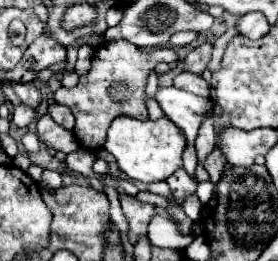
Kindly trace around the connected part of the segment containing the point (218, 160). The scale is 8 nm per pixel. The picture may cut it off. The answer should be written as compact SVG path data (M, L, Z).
M214 150L212 154L208 154L204 168L208 170L210 180L212 180L214 184L220 180L220 172L222 172L222 166L224 166L224 164L226 164L226 158L224 158L224 154L222 154L220 150Z

